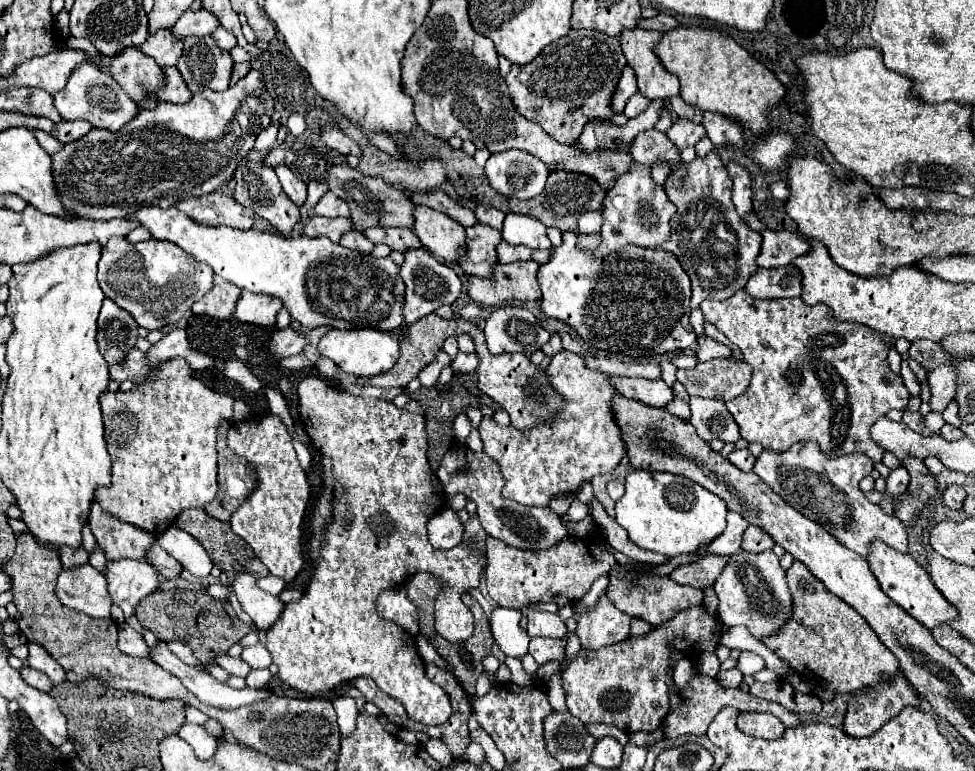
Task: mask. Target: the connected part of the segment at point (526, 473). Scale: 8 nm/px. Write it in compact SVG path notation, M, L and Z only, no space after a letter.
M568 350L558 352L552 358L546 372L552 376L550 378L552 386L566 398L566 406L556 416L554 424L542 424L542 426L532 428L528 432L520 432L512 426L502 428L492 418L482 418L482 422L478 426L480 438L484 442L484 452L490 458L494 458L500 464L500 470L504 472L506 484L504 484L502 496L508 500L514 500L518 504L524 504L524 506L548 506L548 502L554 494L576 492L582 482L592 480L598 474L610 474L618 466L622 456L626 454L622 438L620 438L620 430L614 422L612 408L610 408L610 398L616 390L608 384L606 376L602 372L586 368L582 358L574 352L568 352Z

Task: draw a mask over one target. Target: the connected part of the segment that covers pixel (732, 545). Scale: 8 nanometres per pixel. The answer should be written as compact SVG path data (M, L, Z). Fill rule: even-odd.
M736 512L728 514L728 526L726 530L708 546L708 554L734 554L740 550L742 534L750 524Z

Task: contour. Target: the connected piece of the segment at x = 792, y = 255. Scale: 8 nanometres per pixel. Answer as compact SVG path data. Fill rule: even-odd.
M764 230L762 238L764 238L762 252L760 252L758 260L756 260L760 268L786 266L792 260L796 260L798 256L804 256L804 254L808 254L812 250L810 242L798 232Z

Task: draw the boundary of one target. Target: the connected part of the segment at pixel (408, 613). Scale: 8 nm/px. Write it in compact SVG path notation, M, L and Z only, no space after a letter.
M404 584L384 590L378 596L376 612L378 612L380 618L398 624L400 628L404 628L412 636L416 636L418 630L420 630L418 628L418 608L408 598L408 592L406 592Z

